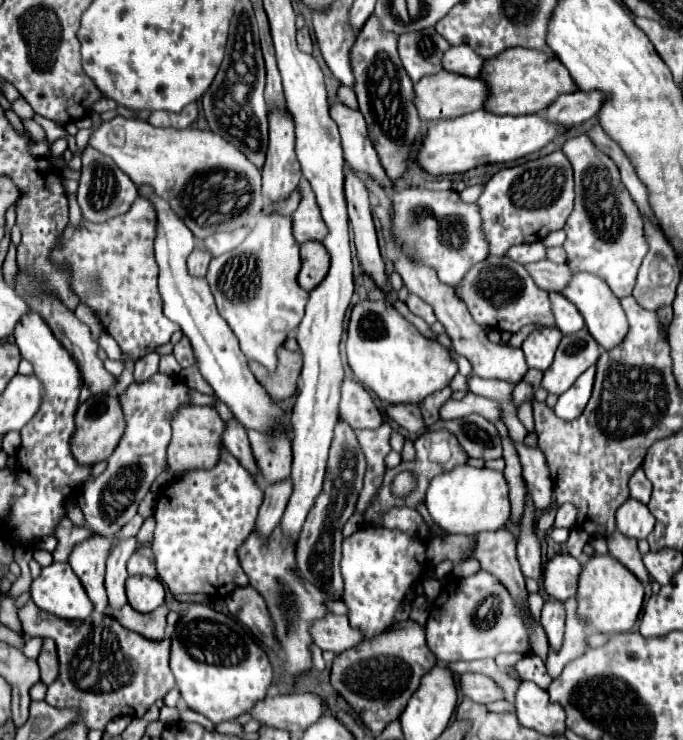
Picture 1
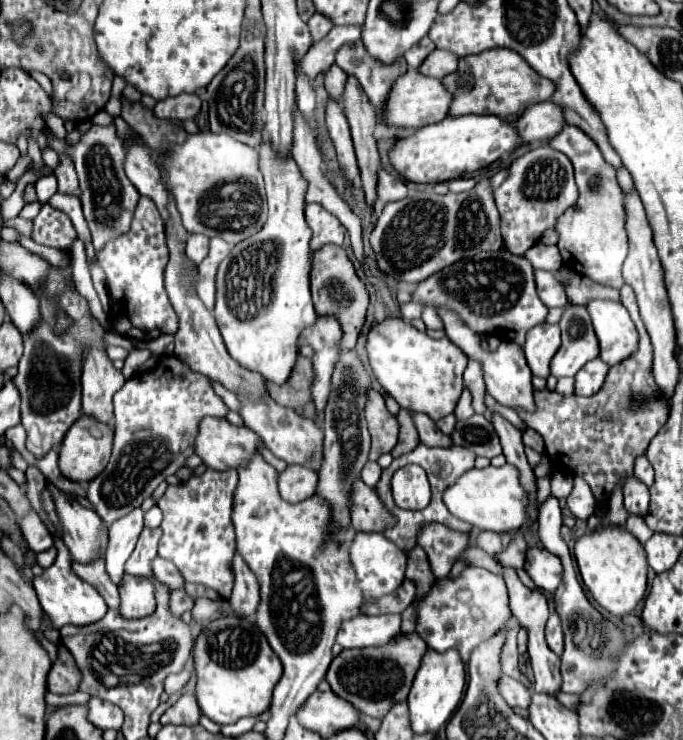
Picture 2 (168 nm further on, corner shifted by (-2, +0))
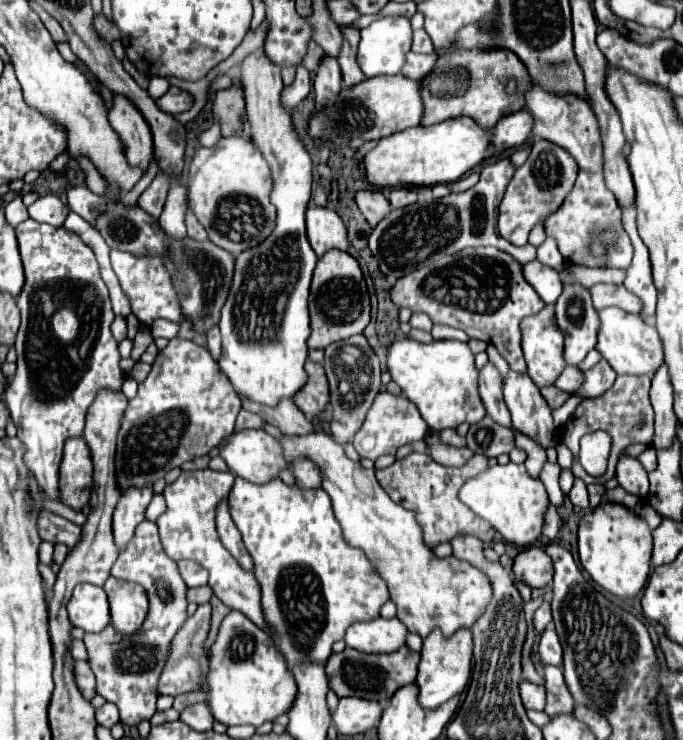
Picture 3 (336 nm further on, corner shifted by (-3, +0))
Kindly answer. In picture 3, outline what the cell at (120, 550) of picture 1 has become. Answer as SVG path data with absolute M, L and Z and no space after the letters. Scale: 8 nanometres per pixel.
M145 485L143 489L127 489L121 495L115 513L113 513L113 535L119 549L127 545L135 527L145 519L145 509L153 497L153 485Z

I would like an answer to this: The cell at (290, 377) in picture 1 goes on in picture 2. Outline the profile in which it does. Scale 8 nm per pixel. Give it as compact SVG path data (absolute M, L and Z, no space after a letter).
M298 355L288 381L284 385L272 385L272 381L266 381L266 389L278 405L298 409L310 399L312 377L314 377L312 375L312 361L308 357Z

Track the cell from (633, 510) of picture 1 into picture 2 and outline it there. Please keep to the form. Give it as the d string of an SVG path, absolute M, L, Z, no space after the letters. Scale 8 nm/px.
M630 477L624 483L622 491L624 491L624 509L628 511L628 515L646 517L648 505L650 505L648 487L644 483L640 483L636 477Z

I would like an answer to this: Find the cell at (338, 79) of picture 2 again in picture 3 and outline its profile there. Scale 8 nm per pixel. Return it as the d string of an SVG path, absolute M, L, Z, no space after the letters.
M315 41L311 45L307 45L307 57L303 57L303 65L309 69L309 71L315 71L317 65L319 65L319 59L323 55L323 49L319 49L319 45L315 45Z

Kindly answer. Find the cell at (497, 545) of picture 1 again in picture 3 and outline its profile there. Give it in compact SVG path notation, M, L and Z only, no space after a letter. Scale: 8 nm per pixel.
M547 665L545 667L545 689L547 689L547 705L545 705L545 713L549 717L557 717L557 715L573 715L573 697L563 681L563 671L561 667L553 667Z

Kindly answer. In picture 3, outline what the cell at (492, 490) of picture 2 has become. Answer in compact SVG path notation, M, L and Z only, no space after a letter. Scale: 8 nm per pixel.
M507 463L507 465L489 467L485 473L469 479L461 487L459 499L479 517L489 521L495 527L495 531L499 531L501 537L509 543L525 547L541 537L543 517L549 507L549 497L541 479L533 479L527 473L525 465Z

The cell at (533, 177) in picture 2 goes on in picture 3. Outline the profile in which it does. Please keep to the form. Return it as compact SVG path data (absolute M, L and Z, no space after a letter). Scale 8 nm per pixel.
M543 139L535 141L529 159L515 171L499 205L499 233L513 245L525 245L533 225L559 209L567 193L571 191L575 177L577 163L563 147L551 145L551 141Z

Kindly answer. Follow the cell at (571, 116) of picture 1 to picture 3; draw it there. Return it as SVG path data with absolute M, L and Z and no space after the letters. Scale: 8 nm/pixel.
M525 109L511 113L503 119L499 119L499 125L493 127L491 131L491 147L495 151L505 151L511 147L523 145L533 129L533 119Z

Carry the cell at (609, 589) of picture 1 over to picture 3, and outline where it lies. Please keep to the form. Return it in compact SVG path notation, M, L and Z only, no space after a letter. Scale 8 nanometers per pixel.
M603 501L579 521L579 559L591 579L617 597L635 597L647 583L651 563L651 529L631 509Z

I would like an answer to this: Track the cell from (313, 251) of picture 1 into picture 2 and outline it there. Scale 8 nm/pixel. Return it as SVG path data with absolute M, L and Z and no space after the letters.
M326 245L318 251L312 251L312 271L310 271L310 289L312 289L312 301L318 315L334 315L338 317L344 337L342 347L352 349L356 345L360 327L366 319L366 307L368 307L368 291L364 283L356 277L354 265L350 263L346 251L338 245Z

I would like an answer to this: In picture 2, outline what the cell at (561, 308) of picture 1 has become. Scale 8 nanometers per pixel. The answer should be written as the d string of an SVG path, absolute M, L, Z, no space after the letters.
M536 271L536 289L548 309L552 309L552 307L566 309L570 305L566 293L562 291L562 285L550 271Z

